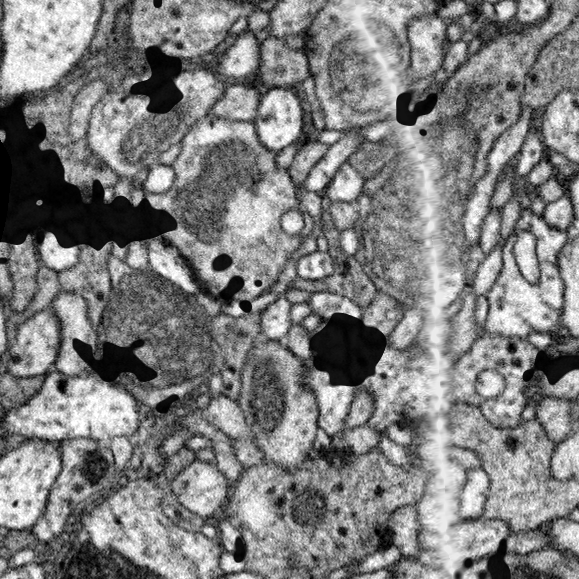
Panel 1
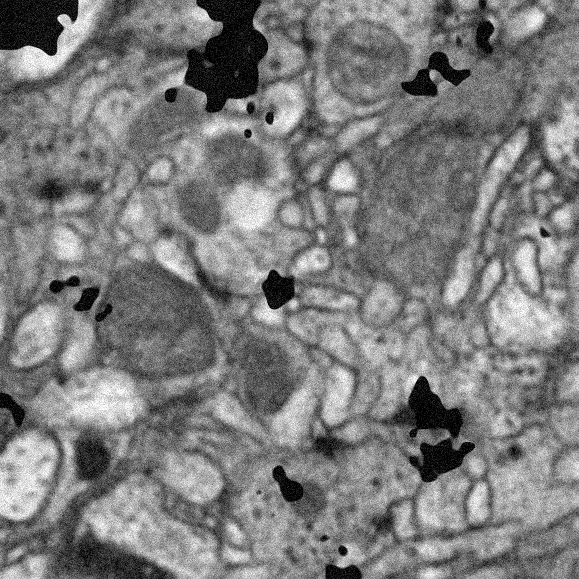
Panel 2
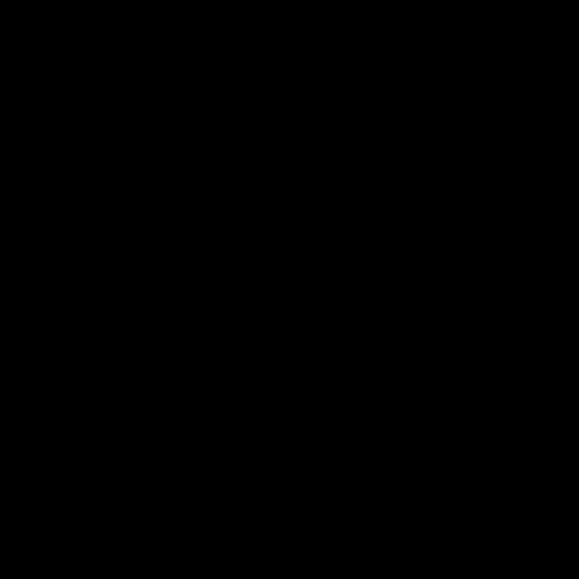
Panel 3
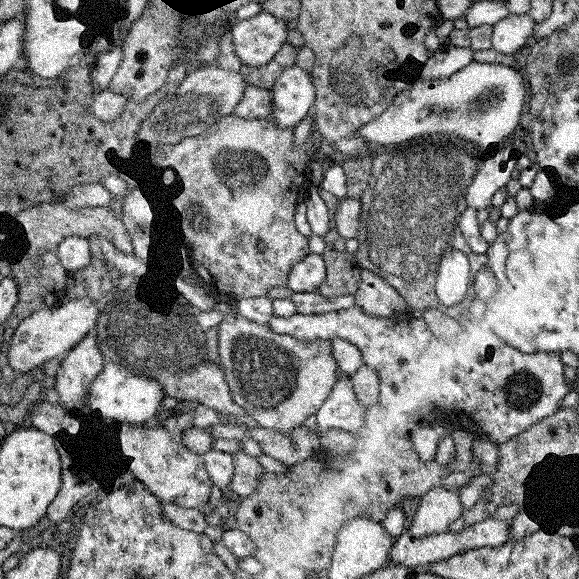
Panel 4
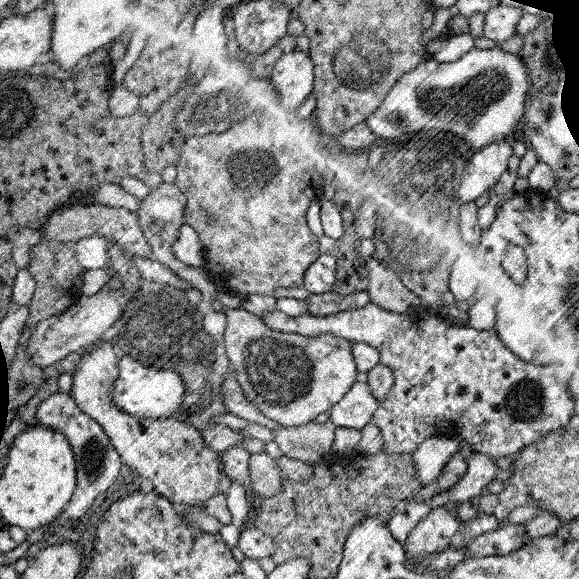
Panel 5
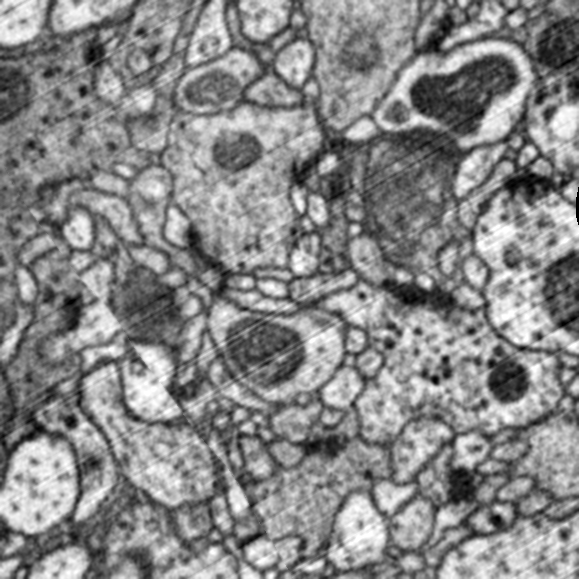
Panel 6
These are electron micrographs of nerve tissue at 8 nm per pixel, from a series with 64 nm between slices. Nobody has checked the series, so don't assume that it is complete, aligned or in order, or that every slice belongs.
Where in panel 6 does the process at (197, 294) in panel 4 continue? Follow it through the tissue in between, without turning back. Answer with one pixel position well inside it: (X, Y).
(276, 357)

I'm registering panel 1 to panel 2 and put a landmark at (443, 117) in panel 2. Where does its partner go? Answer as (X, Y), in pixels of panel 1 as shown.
(441, 109)

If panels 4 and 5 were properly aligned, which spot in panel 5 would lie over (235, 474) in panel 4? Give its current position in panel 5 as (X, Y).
(247, 474)

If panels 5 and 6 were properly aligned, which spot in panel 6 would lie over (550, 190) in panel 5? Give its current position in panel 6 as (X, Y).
(549, 182)

